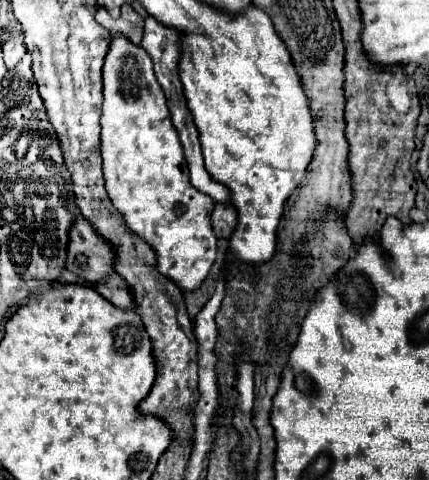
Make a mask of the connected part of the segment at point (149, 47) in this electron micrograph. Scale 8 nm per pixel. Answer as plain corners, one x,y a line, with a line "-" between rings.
147,16
145,18
145,34
143,34
143,42
141,46
149,52
149,56
153,58
153,66
155,66
155,76
157,76
157,82
161,84
163,92
165,92
165,98
167,98
167,106
169,106
169,112
171,112
171,120
173,120
173,126
177,128
179,132
179,138
181,138
181,144
183,144
183,150
185,150
185,158
187,158
187,166
189,166
189,174
191,174
191,184
201,190
203,194
209,194
215,202
229,202
229,190
215,182
207,170
205,170
205,164
203,164
203,154
201,154
201,142
199,142
199,132
193,124
193,118
191,118
191,112
187,110
187,102
183,98
183,88
181,88
181,82
179,82
179,32
155,22
155,18

